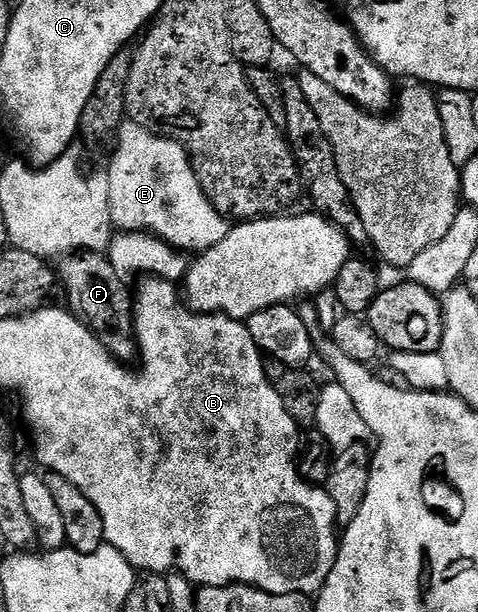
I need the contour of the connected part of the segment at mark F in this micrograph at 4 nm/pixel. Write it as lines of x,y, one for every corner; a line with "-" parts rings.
78,252
62,257
55,266
59,279
60,289
63,291
63,298
67,303
67,309
70,314
75,315
88,330
94,334
103,344
103,348
107,348
107,352
111,352
111,356
116,358
122,364
133,364
138,361
139,351
137,349
137,326
133,322
133,303
134,295
127,287
126,279
119,276
119,272
115,272
115,268
111,268
108,257
101,252

